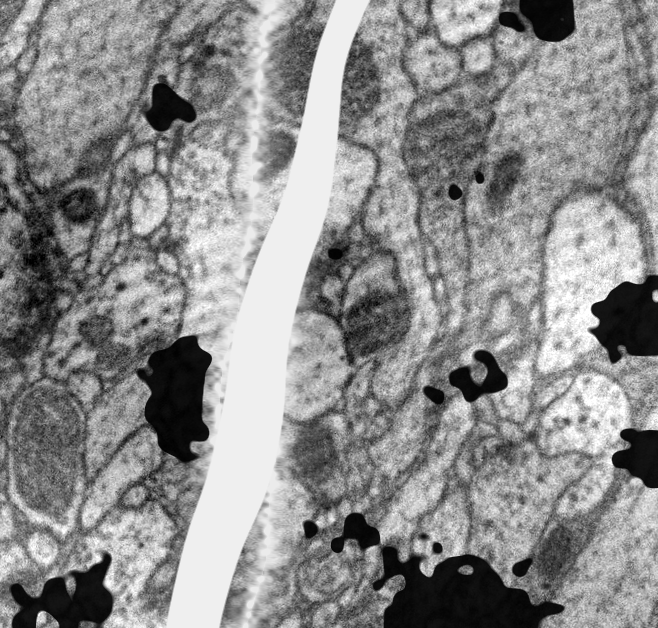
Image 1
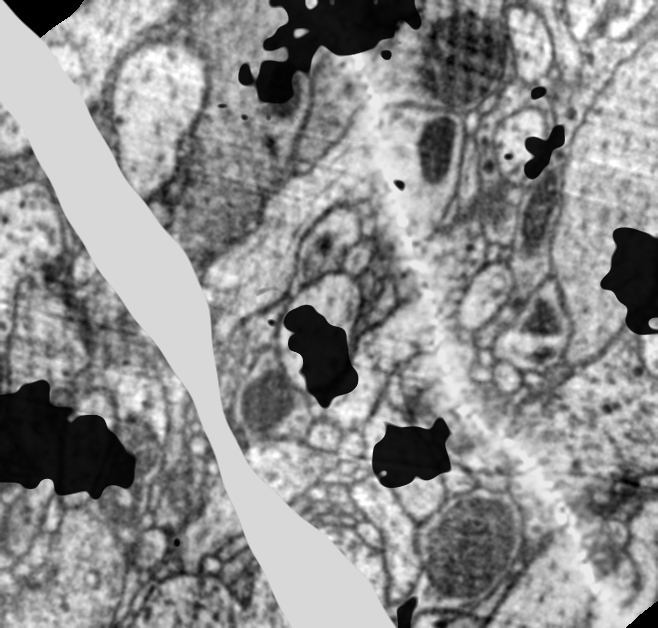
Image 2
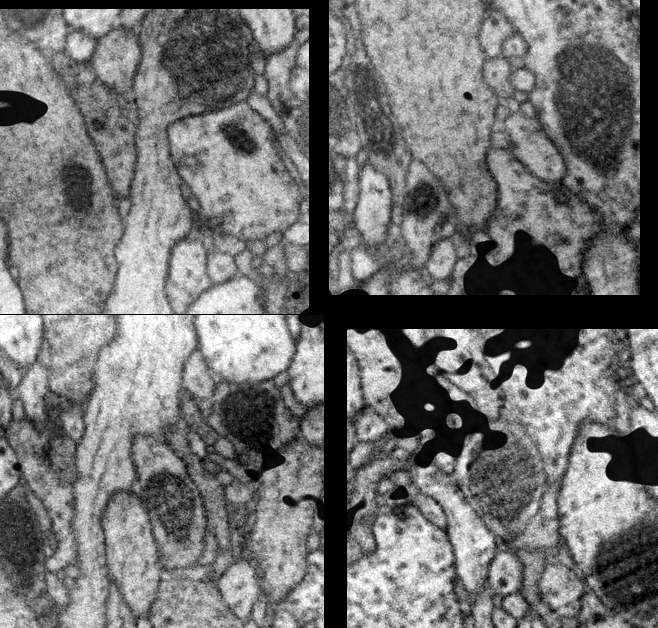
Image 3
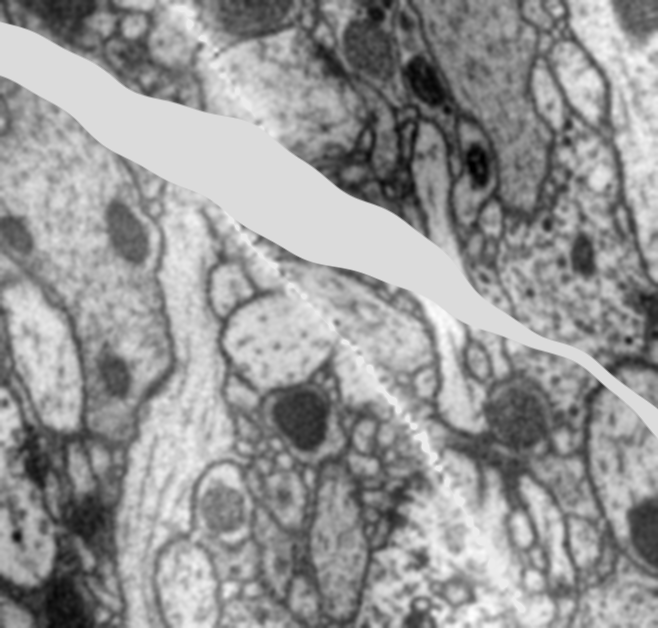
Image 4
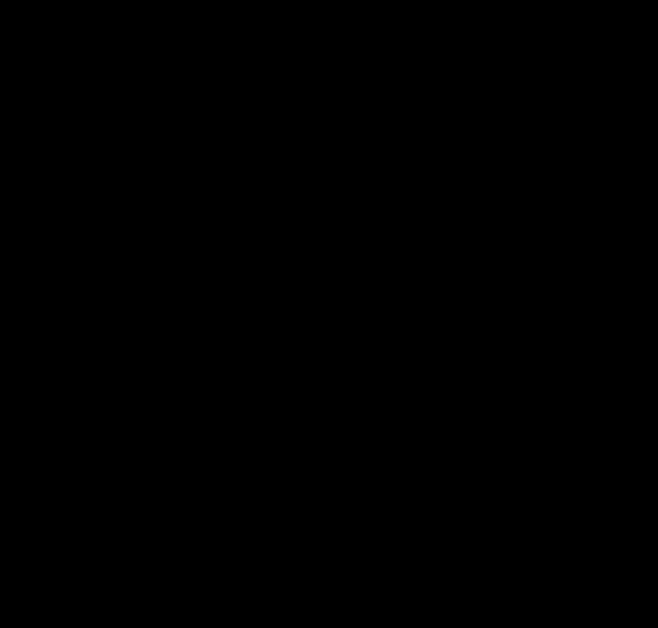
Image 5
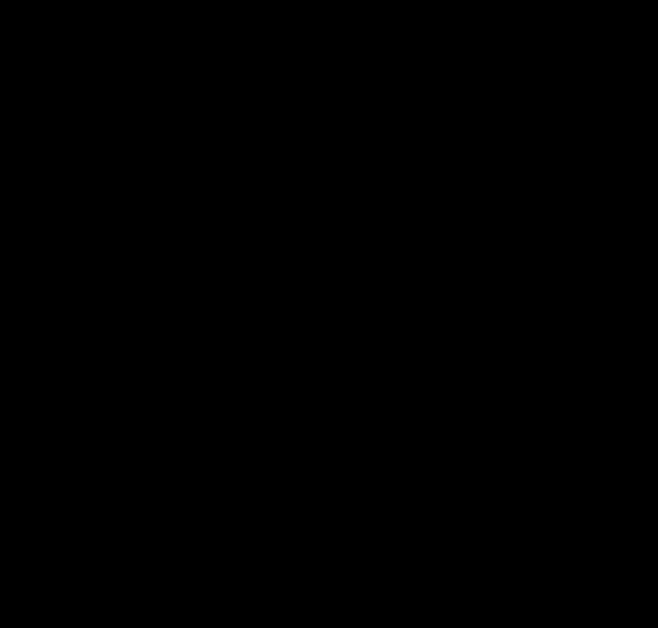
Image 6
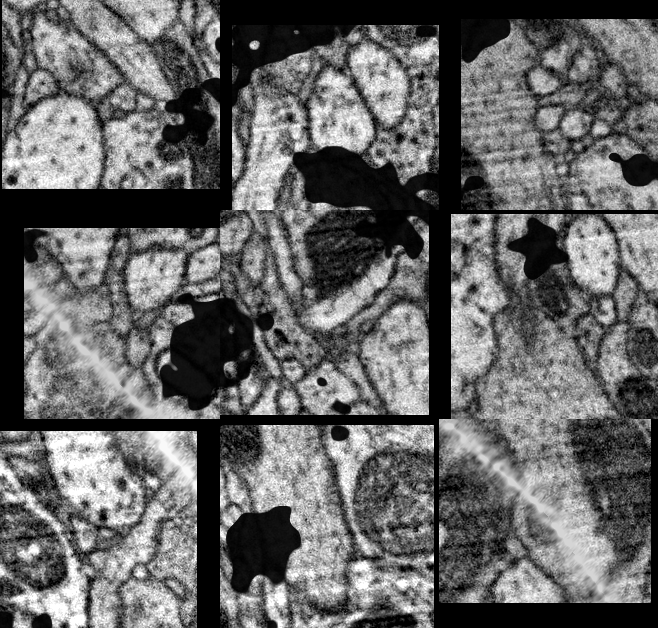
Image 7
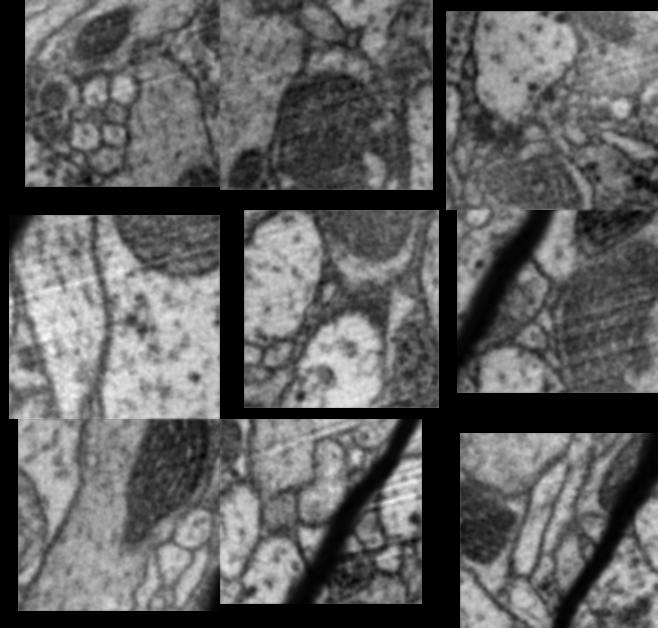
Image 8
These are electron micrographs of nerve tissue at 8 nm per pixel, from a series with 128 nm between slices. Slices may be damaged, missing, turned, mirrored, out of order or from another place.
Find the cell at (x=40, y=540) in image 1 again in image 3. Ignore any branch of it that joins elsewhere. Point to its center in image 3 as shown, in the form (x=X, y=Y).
(x=505, y=571)

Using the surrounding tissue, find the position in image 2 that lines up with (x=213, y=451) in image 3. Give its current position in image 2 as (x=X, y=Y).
(x=192, y=426)

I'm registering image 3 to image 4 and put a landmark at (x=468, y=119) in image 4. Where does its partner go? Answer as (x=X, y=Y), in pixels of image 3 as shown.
(x=416, y=182)

